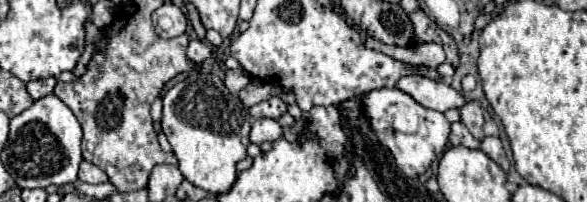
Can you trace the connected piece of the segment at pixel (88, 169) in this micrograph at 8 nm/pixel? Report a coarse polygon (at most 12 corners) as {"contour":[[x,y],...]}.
{"contour":[[81,161],[79,179],[105,183],[107,175],[93,163]]}

